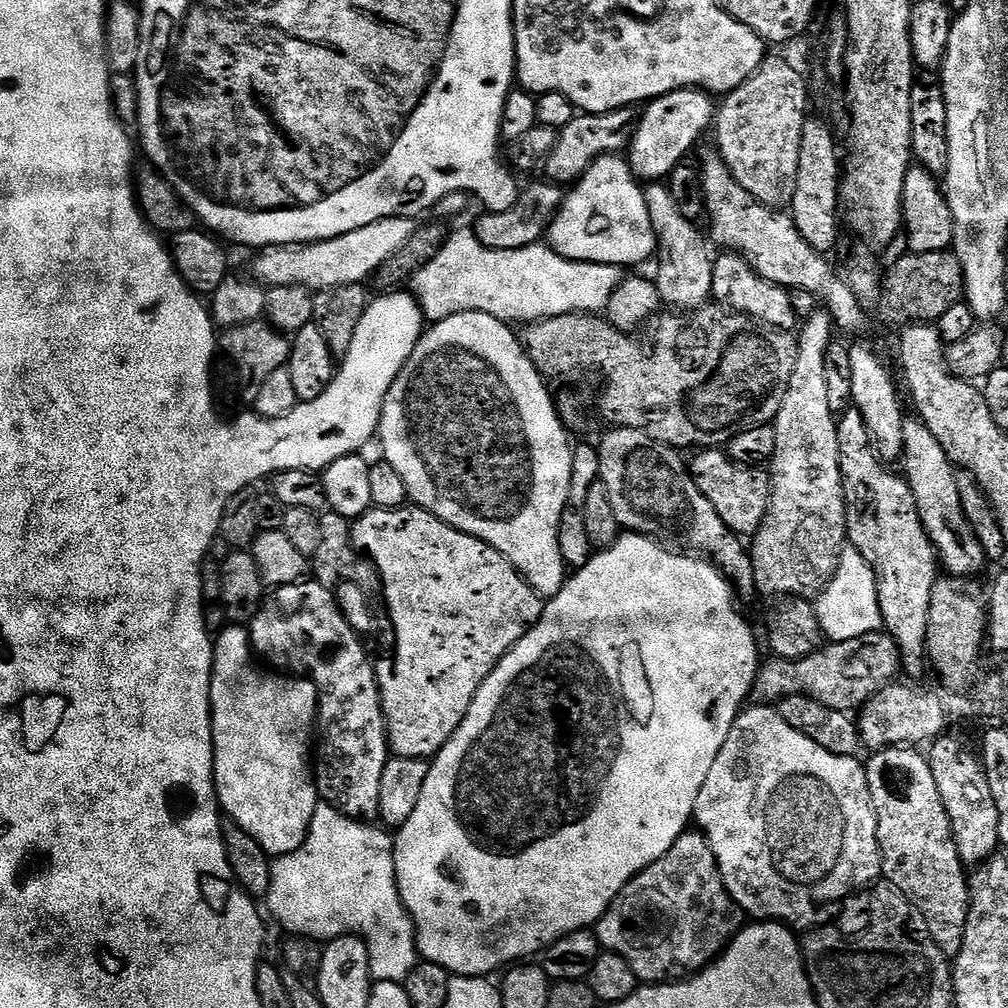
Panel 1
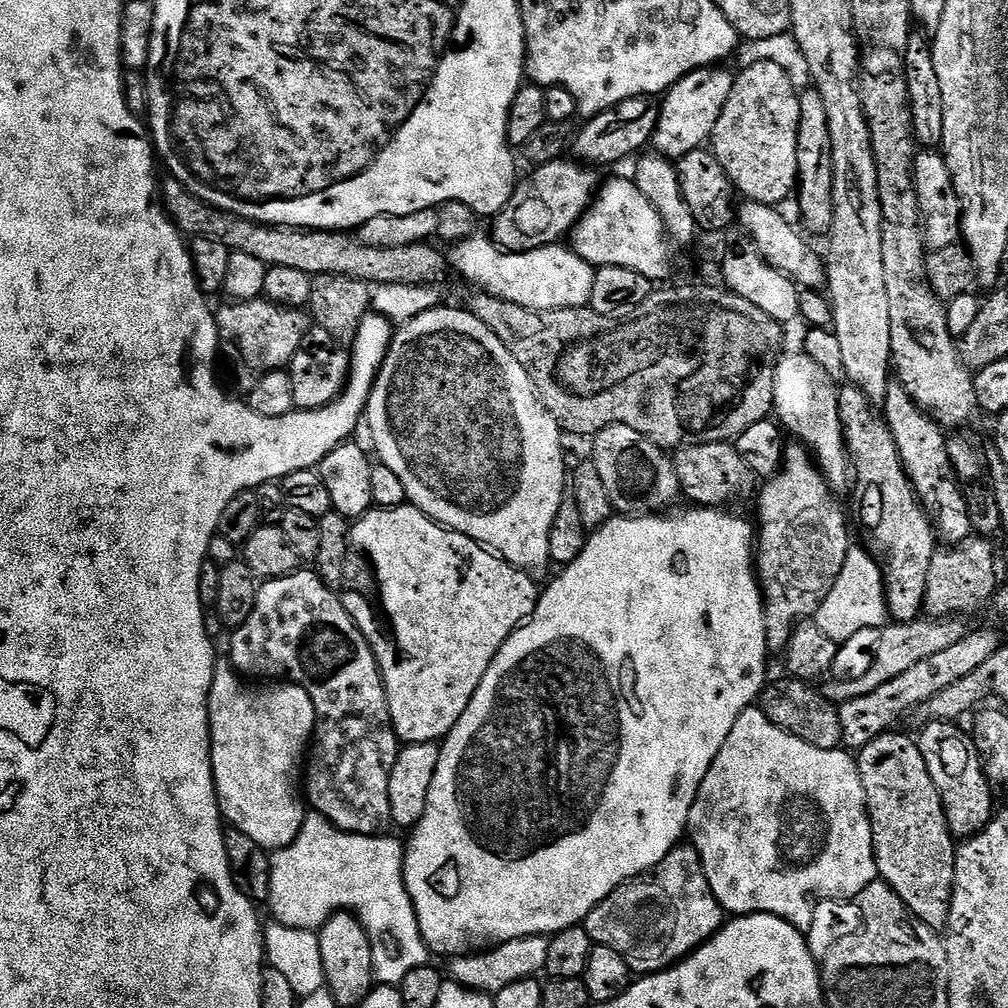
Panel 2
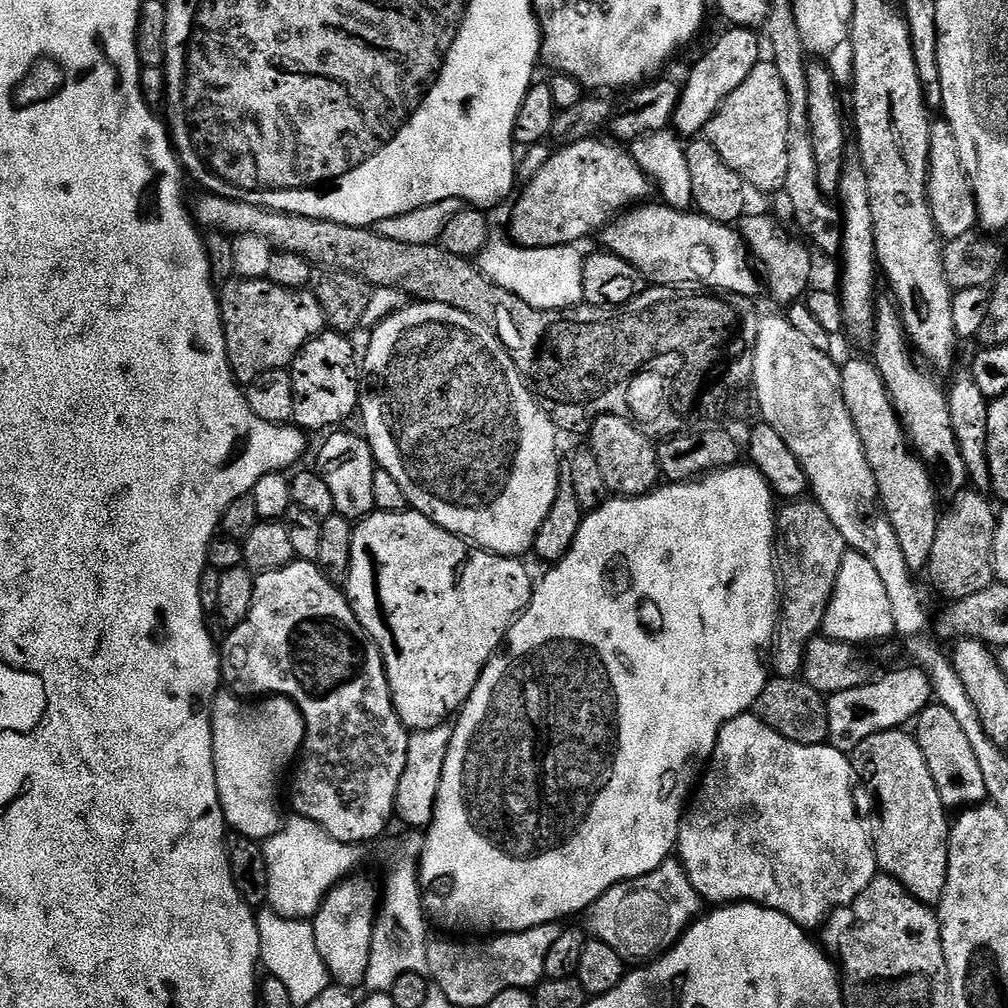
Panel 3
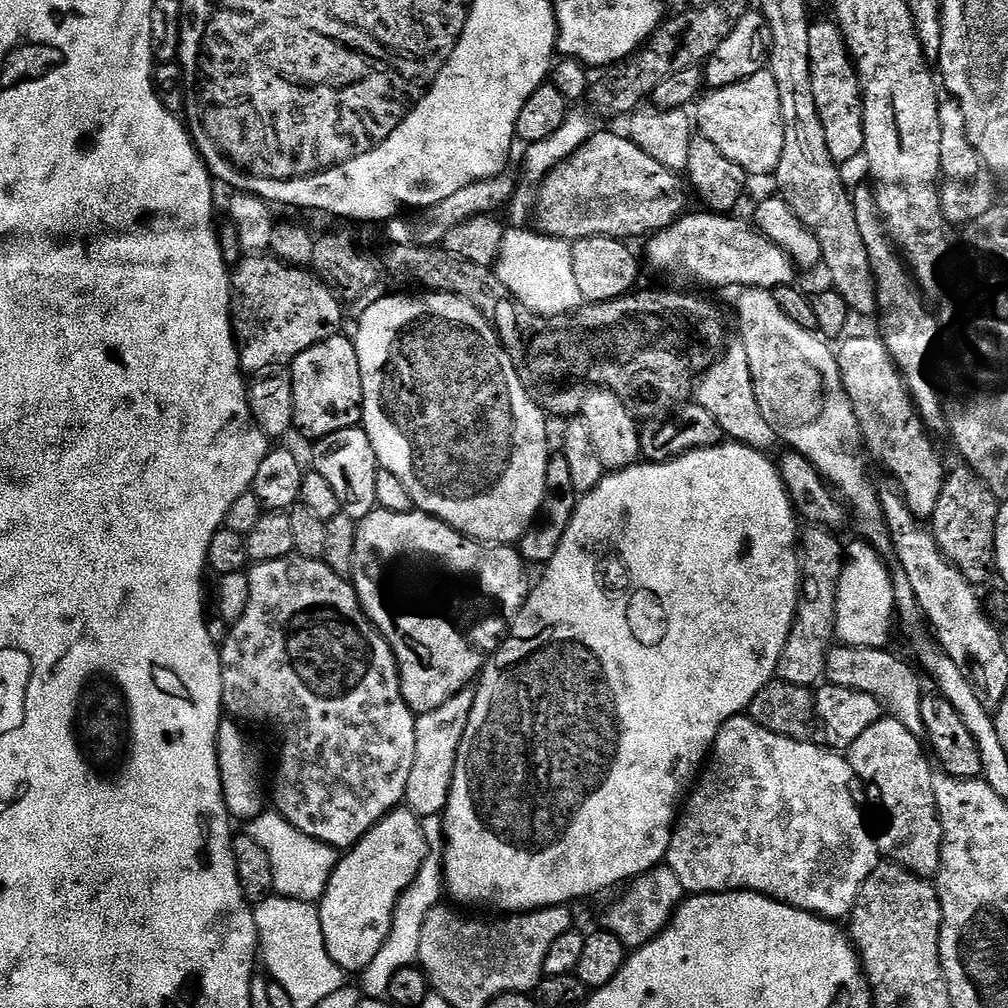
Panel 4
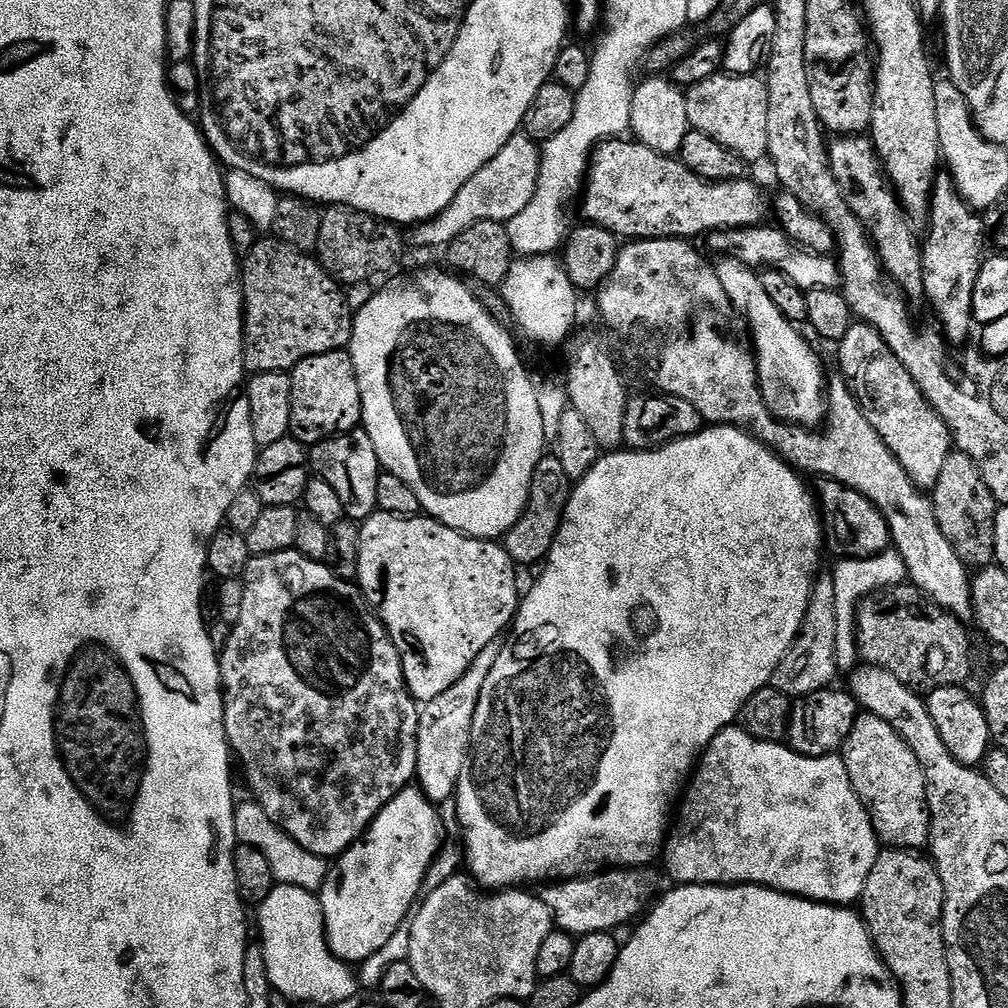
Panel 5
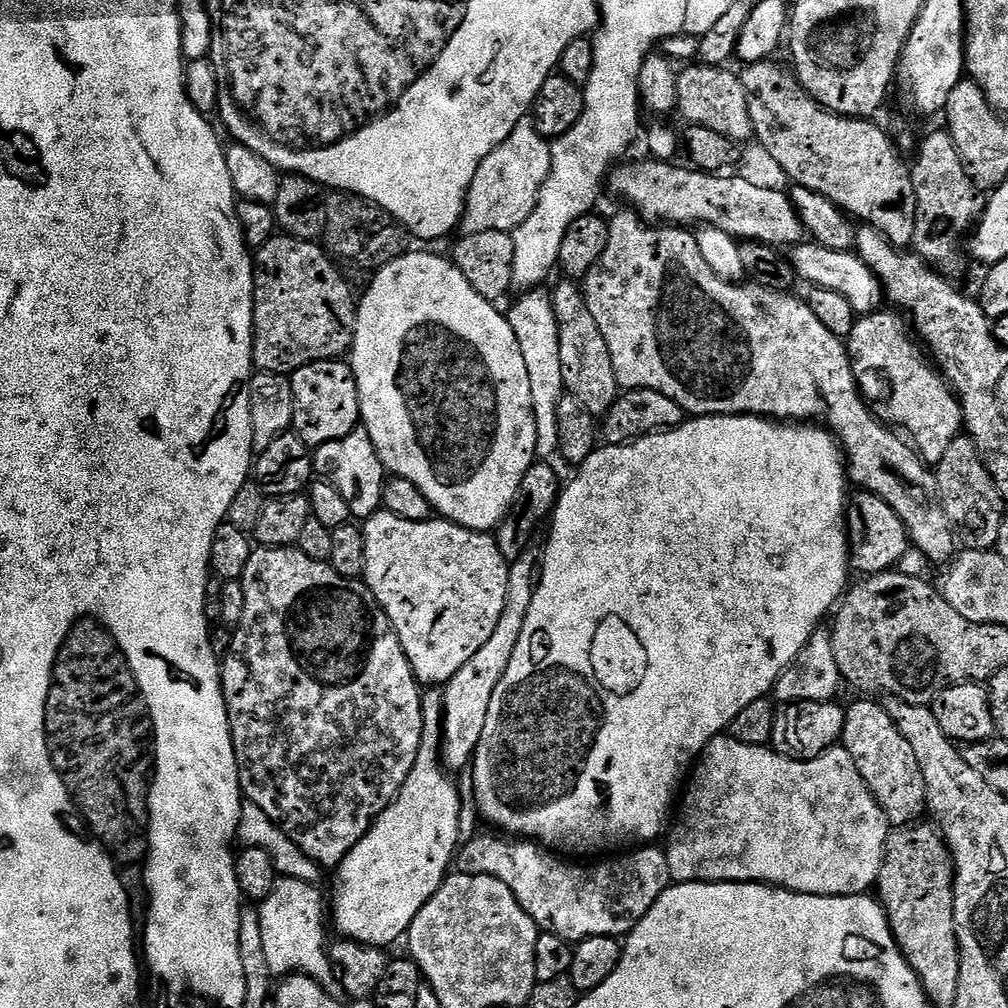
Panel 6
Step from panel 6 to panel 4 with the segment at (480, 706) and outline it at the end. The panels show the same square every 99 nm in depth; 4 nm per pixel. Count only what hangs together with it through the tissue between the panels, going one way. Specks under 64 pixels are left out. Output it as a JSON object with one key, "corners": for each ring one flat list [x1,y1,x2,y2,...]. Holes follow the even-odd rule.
{"corners":[[465,690,454,694,438,710,421,712,416,717,414,730,414,766,410,770,410,782,406,782,404,800,421,818,436,818,448,806,454,766,458,758,458,746,462,746,462,734,466,730,466,722,470,722,470,710,474,706,475,691]]}

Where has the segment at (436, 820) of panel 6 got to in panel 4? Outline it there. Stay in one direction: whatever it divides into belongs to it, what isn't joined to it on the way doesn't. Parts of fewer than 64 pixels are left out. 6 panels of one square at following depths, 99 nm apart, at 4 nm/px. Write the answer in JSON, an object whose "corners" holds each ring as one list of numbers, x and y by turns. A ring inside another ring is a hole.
{"corners":[[401,806,337,859,318,907,326,950,345,974,363,973,374,962,392,929,392,913,400,896,412,885,427,856,428,838,421,817]]}

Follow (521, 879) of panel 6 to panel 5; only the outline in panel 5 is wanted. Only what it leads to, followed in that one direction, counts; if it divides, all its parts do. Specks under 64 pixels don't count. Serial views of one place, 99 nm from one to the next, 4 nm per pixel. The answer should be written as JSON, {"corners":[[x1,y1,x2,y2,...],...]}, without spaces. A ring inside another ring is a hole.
{"corners":[[644,866,609,868,590,876,577,876,575,880,552,882,542,892,542,899,552,911,555,927,559,931,568,932,577,938,599,932,615,933,616,928,623,924,631,925,637,918,643,917,653,903,657,895,656,884,648,871]]}

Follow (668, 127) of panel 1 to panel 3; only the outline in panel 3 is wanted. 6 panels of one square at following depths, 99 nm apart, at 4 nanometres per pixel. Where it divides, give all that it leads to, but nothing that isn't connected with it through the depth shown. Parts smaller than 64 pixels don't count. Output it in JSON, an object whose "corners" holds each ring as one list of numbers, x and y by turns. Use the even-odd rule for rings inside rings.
{"corners":[[735,26,727,29,716,40,716,48,712,48,692,68,688,81,683,81,680,89,680,101,676,107,676,113,672,115,672,124,675,131,684,138,696,138,707,129,710,118,720,109,720,104,726,102,726,98,746,78,750,78,750,70,761,63,760,40,757,33,750,28,737,28]]}

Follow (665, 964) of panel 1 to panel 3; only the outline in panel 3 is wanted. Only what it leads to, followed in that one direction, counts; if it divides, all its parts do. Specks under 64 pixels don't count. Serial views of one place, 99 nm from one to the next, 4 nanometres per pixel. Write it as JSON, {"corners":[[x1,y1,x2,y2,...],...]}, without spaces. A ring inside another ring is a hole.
{"corners":[[669,858,656,871,614,885,586,913,589,937,614,946,628,962,651,962,669,952,701,915,702,901,679,859]]}

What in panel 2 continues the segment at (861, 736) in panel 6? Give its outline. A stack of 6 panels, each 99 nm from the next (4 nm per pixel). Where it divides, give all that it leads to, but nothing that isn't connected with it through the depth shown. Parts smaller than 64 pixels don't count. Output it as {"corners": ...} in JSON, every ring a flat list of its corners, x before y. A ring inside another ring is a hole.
{"corners":[[896,730,886,732,858,752,860,777,868,799,868,819,872,821,872,844,876,847,876,871,879,879,900,895,912,915,926,926,944,930,948,927,952,887,956,884,954,866,958,844,948,828,942,798,930,778,930,770,922,758,919,743,913,737,911,740,898,733]]}

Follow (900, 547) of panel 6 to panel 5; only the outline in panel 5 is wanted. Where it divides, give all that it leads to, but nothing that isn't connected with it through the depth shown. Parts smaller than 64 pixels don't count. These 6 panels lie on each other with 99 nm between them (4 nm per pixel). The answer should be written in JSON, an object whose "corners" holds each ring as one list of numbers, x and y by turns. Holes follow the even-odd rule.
{"corners":[[820,478,815,483,814,499,822,517,822,531,826,537,827,547,832,547,837,552,837,557,857,560,889,551,892,535,888,523,878,510,878,506,870,502,870,498,858,494,858,490,837,480]]}

